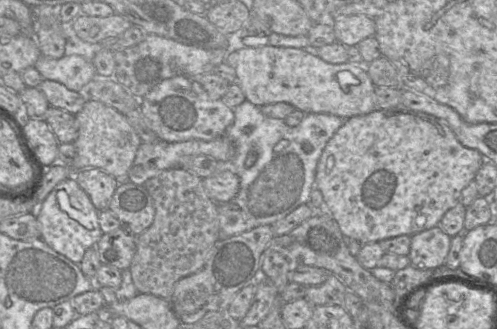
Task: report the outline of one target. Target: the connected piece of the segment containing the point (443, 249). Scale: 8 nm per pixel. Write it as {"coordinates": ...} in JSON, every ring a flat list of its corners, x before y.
{"coordinates":[[440,225,412,235,409,255,400,256,400,268,412,264,420,269,435,269,444,265,451,238]]}

